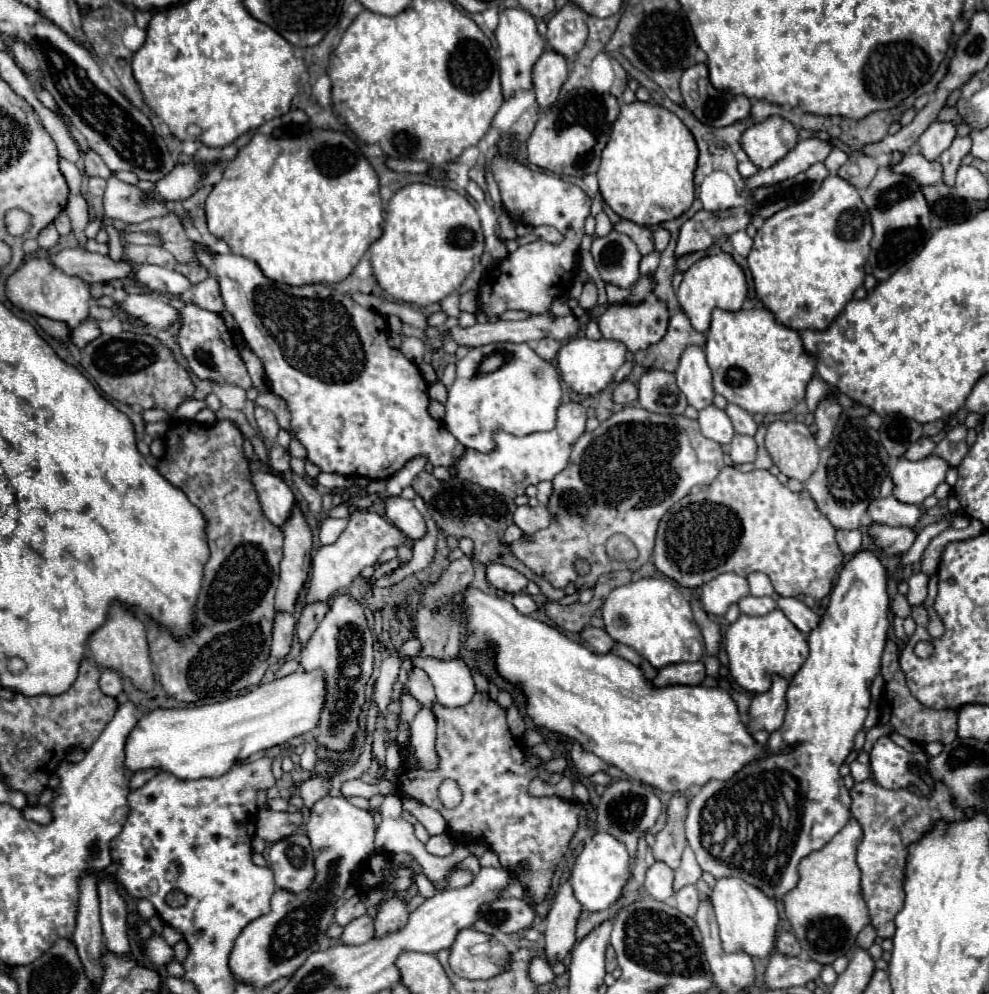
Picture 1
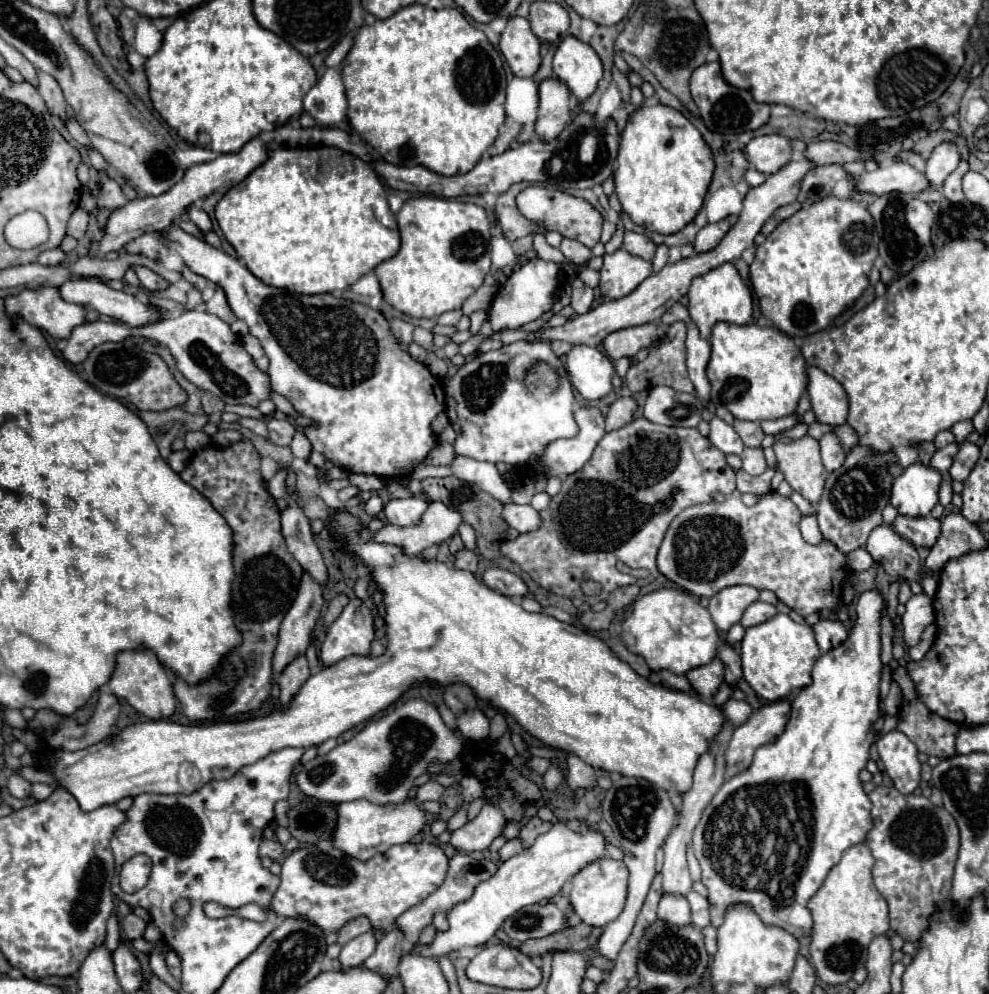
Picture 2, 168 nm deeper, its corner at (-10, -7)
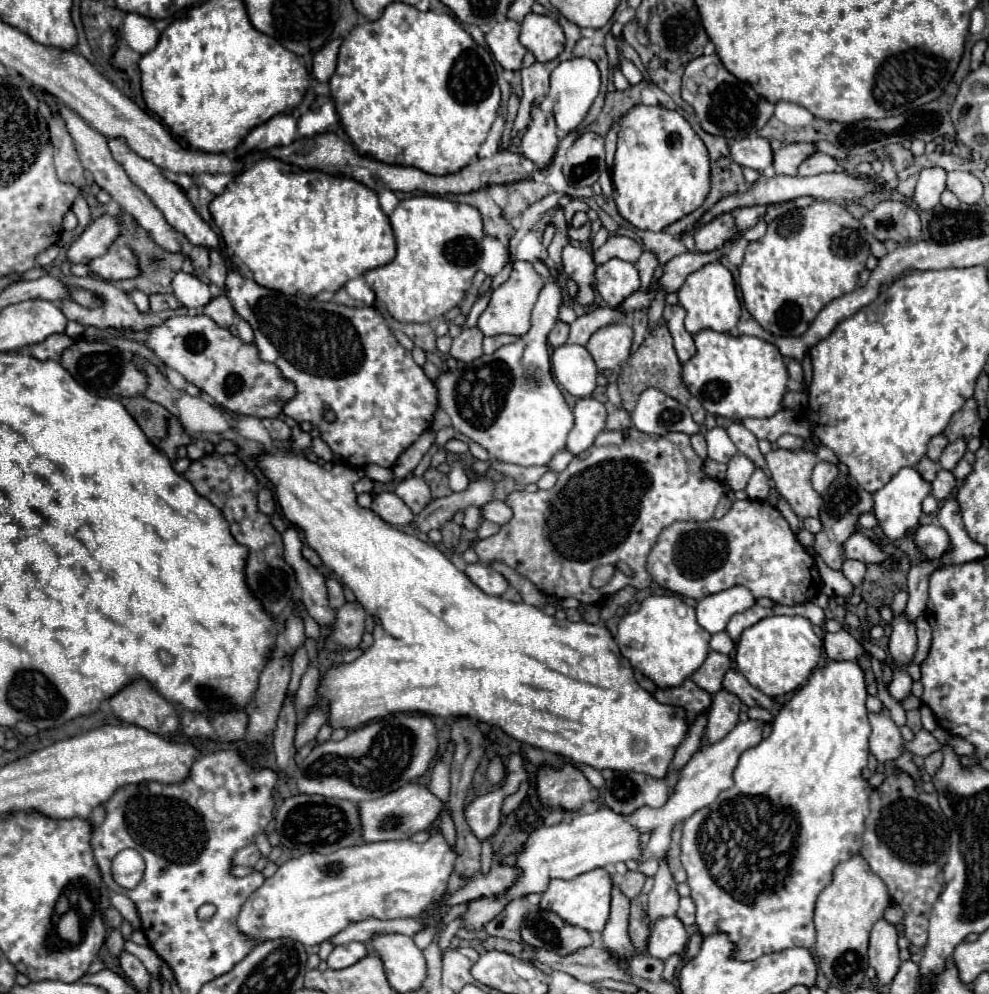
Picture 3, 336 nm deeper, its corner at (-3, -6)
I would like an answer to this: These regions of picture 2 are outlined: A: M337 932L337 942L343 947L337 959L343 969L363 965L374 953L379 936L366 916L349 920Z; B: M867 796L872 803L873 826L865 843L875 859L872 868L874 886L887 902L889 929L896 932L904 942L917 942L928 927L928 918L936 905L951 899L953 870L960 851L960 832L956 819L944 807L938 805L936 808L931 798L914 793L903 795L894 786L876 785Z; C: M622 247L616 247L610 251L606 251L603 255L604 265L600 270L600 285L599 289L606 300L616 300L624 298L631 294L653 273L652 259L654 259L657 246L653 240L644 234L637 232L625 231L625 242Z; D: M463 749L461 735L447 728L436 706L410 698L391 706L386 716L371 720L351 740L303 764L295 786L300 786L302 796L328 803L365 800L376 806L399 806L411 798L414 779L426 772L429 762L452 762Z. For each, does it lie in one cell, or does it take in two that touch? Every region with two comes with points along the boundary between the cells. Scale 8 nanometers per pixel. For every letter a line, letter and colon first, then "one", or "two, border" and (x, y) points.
A: two, border (372, 930), (368, 929), (352, 937), (343, 947)
B: one
C: two, border (622, 247), (636, 255), (650, 261)
D: one

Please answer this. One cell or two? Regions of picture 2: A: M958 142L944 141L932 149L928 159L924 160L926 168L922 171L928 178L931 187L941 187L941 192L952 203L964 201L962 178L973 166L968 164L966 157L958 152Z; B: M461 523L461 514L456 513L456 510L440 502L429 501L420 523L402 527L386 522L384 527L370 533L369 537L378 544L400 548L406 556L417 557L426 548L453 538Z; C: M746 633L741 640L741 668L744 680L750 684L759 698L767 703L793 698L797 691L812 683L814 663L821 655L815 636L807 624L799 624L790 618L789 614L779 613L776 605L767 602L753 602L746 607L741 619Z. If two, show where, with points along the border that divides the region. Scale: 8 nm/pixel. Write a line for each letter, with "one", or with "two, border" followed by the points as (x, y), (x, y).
A: two, border (963, 157), (945, 178), (941, 187)
B: one
C: two, border (779, 613), (763, 621), (747, 629)

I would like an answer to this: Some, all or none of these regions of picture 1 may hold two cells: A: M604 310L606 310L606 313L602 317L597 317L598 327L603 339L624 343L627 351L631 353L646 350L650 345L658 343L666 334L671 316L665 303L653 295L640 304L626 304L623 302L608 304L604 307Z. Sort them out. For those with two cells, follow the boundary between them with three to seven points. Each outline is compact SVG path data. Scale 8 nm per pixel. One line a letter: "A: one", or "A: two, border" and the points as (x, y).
A: one

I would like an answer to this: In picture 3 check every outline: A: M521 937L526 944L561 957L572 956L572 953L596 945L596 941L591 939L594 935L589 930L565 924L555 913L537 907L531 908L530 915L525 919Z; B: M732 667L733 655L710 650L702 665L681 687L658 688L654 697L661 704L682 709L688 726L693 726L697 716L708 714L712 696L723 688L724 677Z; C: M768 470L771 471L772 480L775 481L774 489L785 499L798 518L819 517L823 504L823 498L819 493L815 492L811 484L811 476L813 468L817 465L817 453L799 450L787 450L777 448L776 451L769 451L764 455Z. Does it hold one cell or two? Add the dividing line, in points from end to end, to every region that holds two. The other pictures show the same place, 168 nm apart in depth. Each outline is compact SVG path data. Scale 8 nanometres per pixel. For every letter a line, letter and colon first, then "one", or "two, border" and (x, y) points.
A: one
B: two, border (690, 677), (701, 687), (712, 695)
C: one

